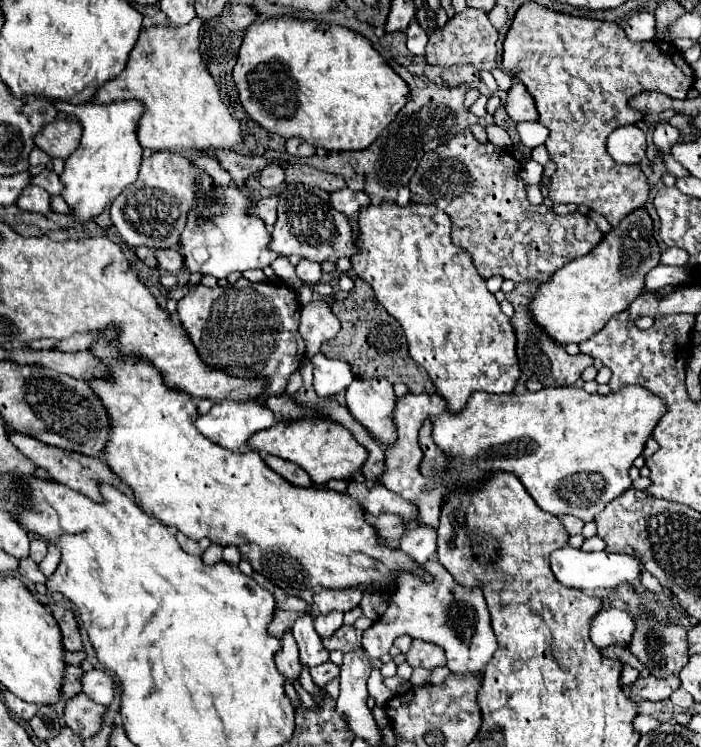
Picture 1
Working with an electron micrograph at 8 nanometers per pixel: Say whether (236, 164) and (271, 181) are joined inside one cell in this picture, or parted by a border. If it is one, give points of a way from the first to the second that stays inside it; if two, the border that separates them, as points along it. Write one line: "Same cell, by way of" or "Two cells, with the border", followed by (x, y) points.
Two cells, with the border (261, 173), (268, 166), (271, 165), (279, 166), (282, 170), (284, 170)

